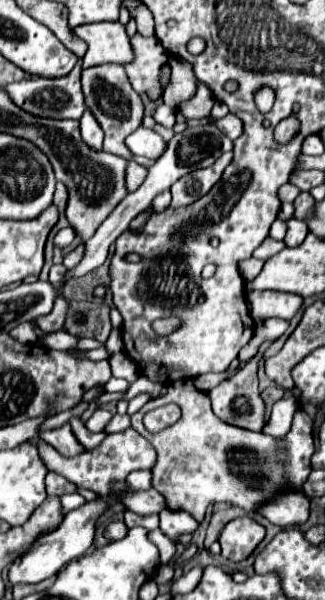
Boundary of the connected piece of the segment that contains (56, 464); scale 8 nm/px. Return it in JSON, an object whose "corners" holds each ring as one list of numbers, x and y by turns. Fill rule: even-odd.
{"corners":[[127,428,117,434,107,434,107,438,97,448,81,452,81,454,77,454,77,458,65,458,65,456,57,454,57,450,53,450,53,446,49,446,47,442,43,442,39,438,31,440,31,442,37,444,41,458,49,470,61,474,63,478,71,480,77,486,83,486,83,488,95,492,101,498,109,494,109,486,113,480,125,480,127,474,133,470,151,470,151,466,157,460,153,446,141,434,137,434,133,428]]}

